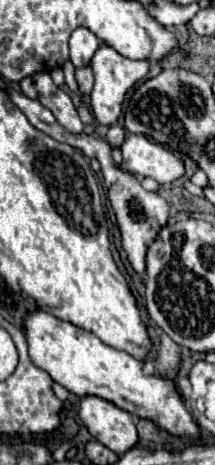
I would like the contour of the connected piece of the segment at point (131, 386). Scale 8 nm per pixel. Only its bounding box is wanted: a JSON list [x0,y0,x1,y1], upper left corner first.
[24,310,198,440]

